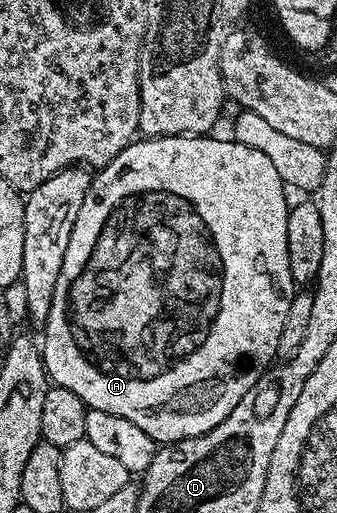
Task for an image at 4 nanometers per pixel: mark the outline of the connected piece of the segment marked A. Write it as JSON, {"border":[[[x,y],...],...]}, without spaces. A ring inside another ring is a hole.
{"border":[[[203,134],[200,136],[138,138],[124,150],[120,150],[120,154],[116,154],[116,158],[112,158],[112,162],[97,169],[96,175],[90,181],[90,189],[84,194],[84,202],[80,205],[80,214],[76,214],[76,226],[72,230],[72,239],[68,241],[68,254],[64,254],[64,266],[60,266],[60,278],[56,278],[52,310],[44,325],[46,337],[40,340],[40,351],[46,367],[46,375],[57,387],[72,390],[72,394],[76,394],[76,398],[84,401],[87,409],[95,408],[96,410],[104,410],[108,414],[120,414],[120,418],[128,418],[128,422],[136,422],[136,426],[140,426],[140,430],[144,430],[144,434],[151,436],[154,443],[159,446],[174,444],[185,436],[208,434],[208,430],[220,426],[220,422],[224,422],[224,418],[228,418],[228,414],[232,414],[232,410],[236,410],[236,402],[240,402],[240,398],[244,398],[244,394],[248,394],[248,390],[252,390],[255,382],[260,379],[267,368],[271,367],[272,361],[278,356],[280,330],[284,330],[284,317],[288,315],[288,306],[296,291],[296,283],[288,264],[288,216],[290,212],[288,203],[286,204],[286,193],[288,192],[280,175],[276,172],[276,167],[273,166],[272,159],[258,149],[238,144],[233,138],[213,140],[212,137],[213,135]]]}

